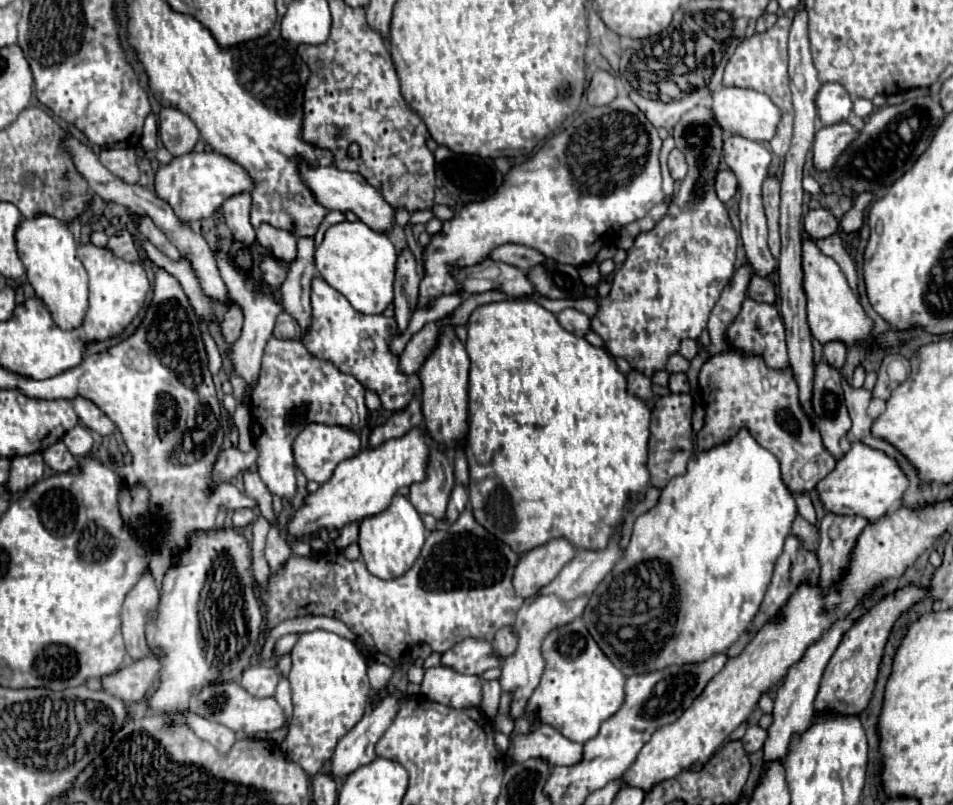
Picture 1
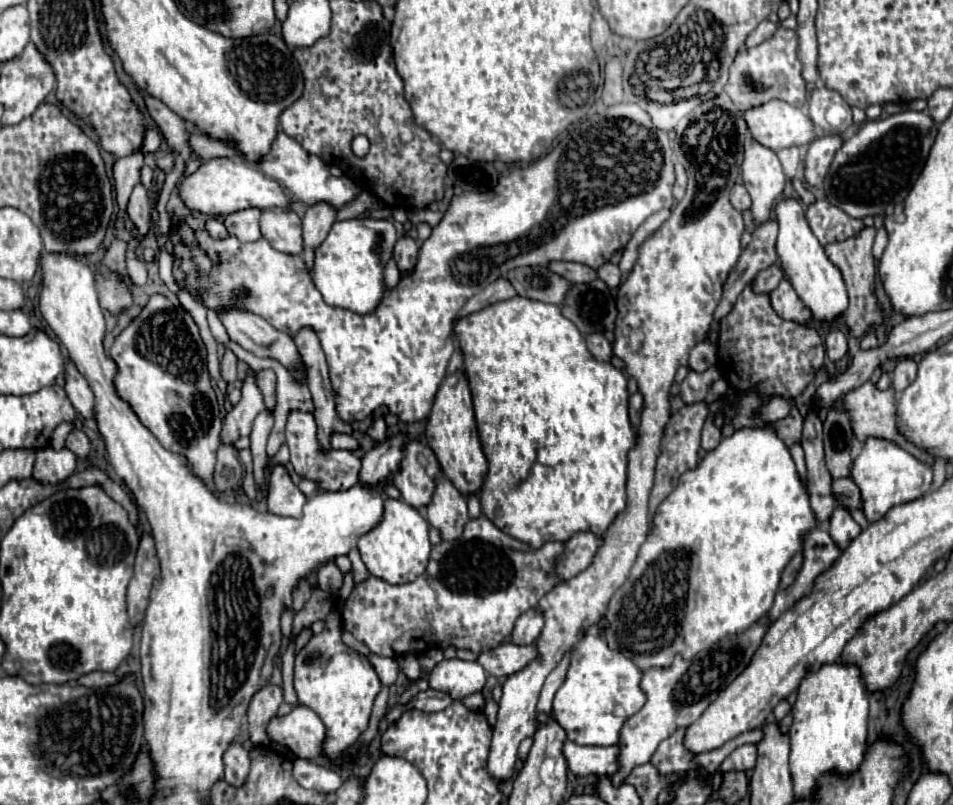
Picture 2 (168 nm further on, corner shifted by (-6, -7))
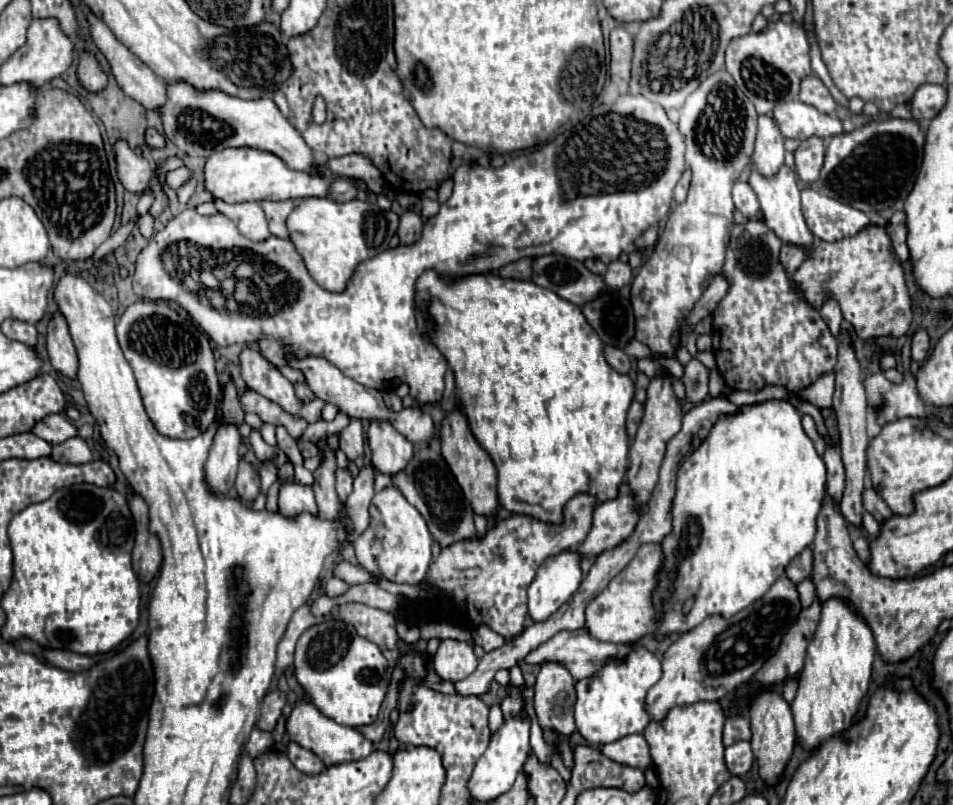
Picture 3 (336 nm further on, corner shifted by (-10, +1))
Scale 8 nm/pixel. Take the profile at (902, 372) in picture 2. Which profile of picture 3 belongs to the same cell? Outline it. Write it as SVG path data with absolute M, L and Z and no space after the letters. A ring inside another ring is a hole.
M920 329L912 339L912 359L922 363L930 351L930 335L926 329Z

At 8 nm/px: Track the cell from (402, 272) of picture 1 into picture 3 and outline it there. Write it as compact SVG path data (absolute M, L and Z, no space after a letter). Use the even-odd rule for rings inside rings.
M406 211L404 215L400 215L400 227L398 227L400 243L402 245L412 245L416 239L420 239L422 227L424 227L424 221L418 213Z

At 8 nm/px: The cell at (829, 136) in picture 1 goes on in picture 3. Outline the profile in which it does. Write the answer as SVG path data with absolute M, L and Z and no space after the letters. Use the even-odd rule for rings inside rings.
M810 137L802 141L800 147L794 151L796 173L804 183L814 183L820 177L824 153L826 153L826 147L820 137Z

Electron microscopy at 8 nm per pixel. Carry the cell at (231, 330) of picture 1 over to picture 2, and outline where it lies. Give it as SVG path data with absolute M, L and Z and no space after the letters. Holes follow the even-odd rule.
M226 349L224 357L222 357L222 377L224 377L224 381L228 381L228 383L236 381L236 363L238 363L238 357L234 355L234 351Z

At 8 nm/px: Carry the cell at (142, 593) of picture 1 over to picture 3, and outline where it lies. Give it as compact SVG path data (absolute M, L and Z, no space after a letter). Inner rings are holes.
M134 493L128 501L134 523L136 523L136 541L132 549L132 565L134 571L142 581L152 581L154 575L158 573L158 567L162 563L162 553L160 553L160 541L156 535L148 531L148 505L144 499Z

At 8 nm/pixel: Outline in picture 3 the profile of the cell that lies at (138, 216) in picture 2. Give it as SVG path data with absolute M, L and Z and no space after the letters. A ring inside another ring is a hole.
M118 139L114 143L114 157L116 157L118 179L124 185L124 189L132 193L146 191L150 175L154 173L148 159L144 159L142 155L136 155L126 139Z

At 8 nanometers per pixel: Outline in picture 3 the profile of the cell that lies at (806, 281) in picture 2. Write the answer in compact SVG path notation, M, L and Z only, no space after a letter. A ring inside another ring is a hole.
M754 165L750 167L750 177L748 177L750 187L754 189L760 209L764 213L764 221L766 225L784 241L784 243L794 243L794 245L802 245L806 249L812 249L814 245L814 235L810 233L810 229L804 223L802 211L800 211L800 189L798 189L798 181L796 181L796 173L782 165L782 169L776 175L760 175Z

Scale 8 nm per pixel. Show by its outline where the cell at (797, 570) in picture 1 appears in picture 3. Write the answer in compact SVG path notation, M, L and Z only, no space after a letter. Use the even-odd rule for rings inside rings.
M806 547L798 557L794 557L794 561L790 561L790 565L786 567L786 575L790 577L790 581L800 583L806 577L810 577L812 573L812 551Z

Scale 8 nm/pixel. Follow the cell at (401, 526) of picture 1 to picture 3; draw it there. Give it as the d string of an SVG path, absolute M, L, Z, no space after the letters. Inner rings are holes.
M390 485L374 495L374 501L370 503L370 525L354 541L356 559L360 567L392 583L420 583L424 581L430 567L430 547L432 537L428 533L426 521L416 511L416 507L412 507L404 499L404 495L398 489Z

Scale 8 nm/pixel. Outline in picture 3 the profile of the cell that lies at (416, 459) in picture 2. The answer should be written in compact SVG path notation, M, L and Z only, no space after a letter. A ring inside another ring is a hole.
M372 421L366 437L370 459L380 473L394 475L402 471L414 455L414 445L386 421Z

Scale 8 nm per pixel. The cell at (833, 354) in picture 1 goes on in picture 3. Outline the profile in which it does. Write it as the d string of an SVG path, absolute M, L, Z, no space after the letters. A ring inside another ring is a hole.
M826 299L826 301L822 303L822 307L820 307L820 315L822 315L822 319L828 323L830 331L832 331L834 335L838 335L840 325L842 325L842 321L844 321L838 303L836 303L834 299Z

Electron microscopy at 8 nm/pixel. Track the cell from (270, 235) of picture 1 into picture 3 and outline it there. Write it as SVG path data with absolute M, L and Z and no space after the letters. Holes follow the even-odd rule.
M260 201L268 225L270 225L270 233L276 237L286 239L288 237L288 229L286 229L286 217L292 213L294 209L294 201Z

